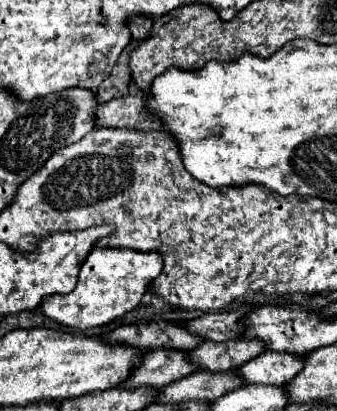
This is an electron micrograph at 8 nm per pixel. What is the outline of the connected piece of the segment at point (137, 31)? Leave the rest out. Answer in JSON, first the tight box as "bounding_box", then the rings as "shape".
{"bounding_box":[130,17,152,41],"shape":[[[136,17],[136,19],[132,21],[132,25],[130,25],[132,39],[134,39],[134,41],[142,41],[142,39],[146,39],[148,33],[150,33],[150,29],[152,29],[152,21],[150,21],[150,19]]]}

